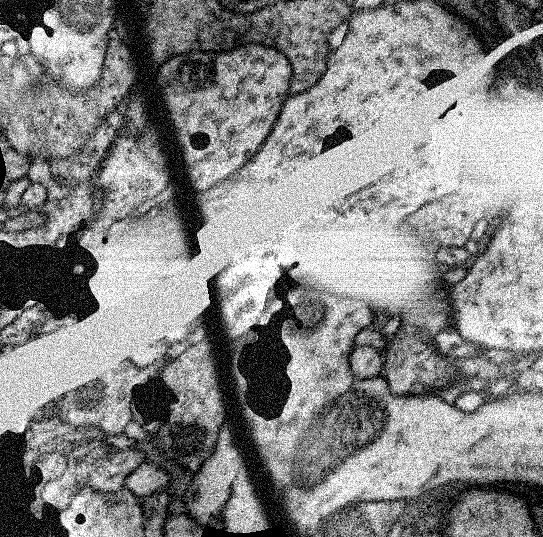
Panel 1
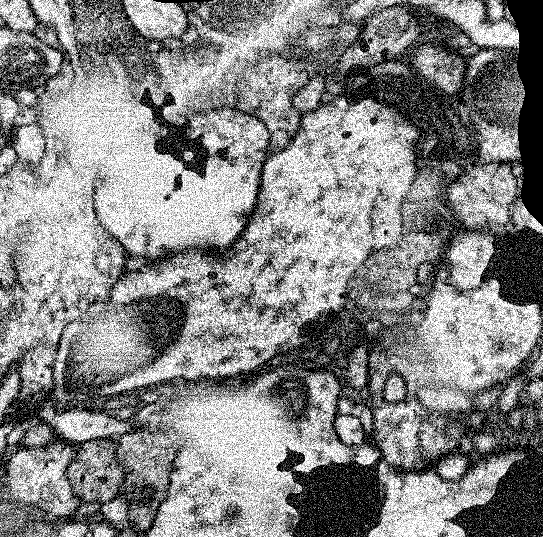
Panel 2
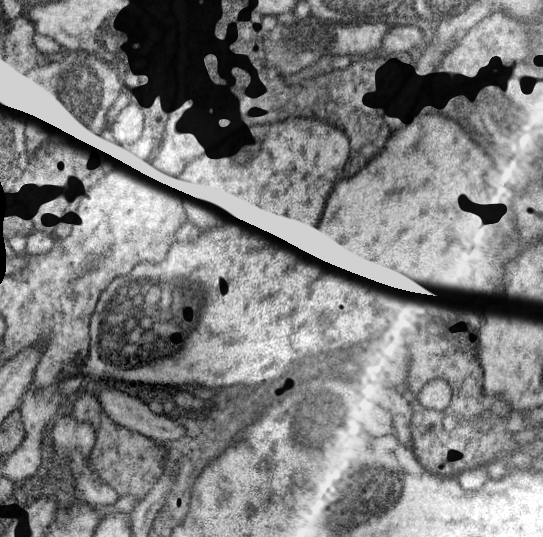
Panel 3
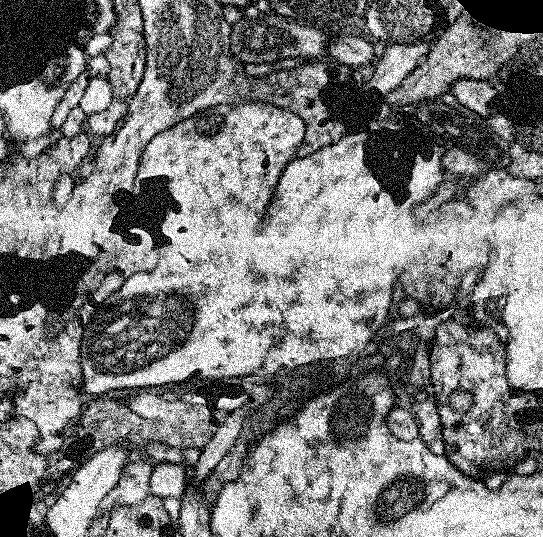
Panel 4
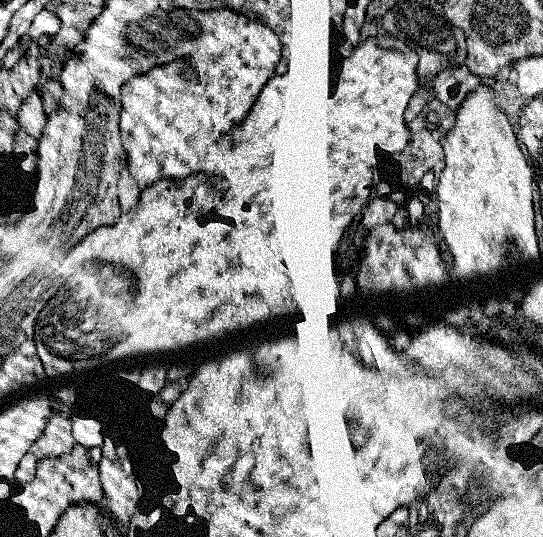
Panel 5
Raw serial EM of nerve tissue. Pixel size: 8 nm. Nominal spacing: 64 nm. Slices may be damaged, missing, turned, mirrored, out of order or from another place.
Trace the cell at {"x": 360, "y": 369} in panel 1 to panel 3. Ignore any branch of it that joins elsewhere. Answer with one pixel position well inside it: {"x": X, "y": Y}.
{"x": 376, "y": 421}

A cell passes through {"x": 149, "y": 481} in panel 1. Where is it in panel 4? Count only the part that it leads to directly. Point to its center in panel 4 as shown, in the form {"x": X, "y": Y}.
{"x": 168, "y": 480}

